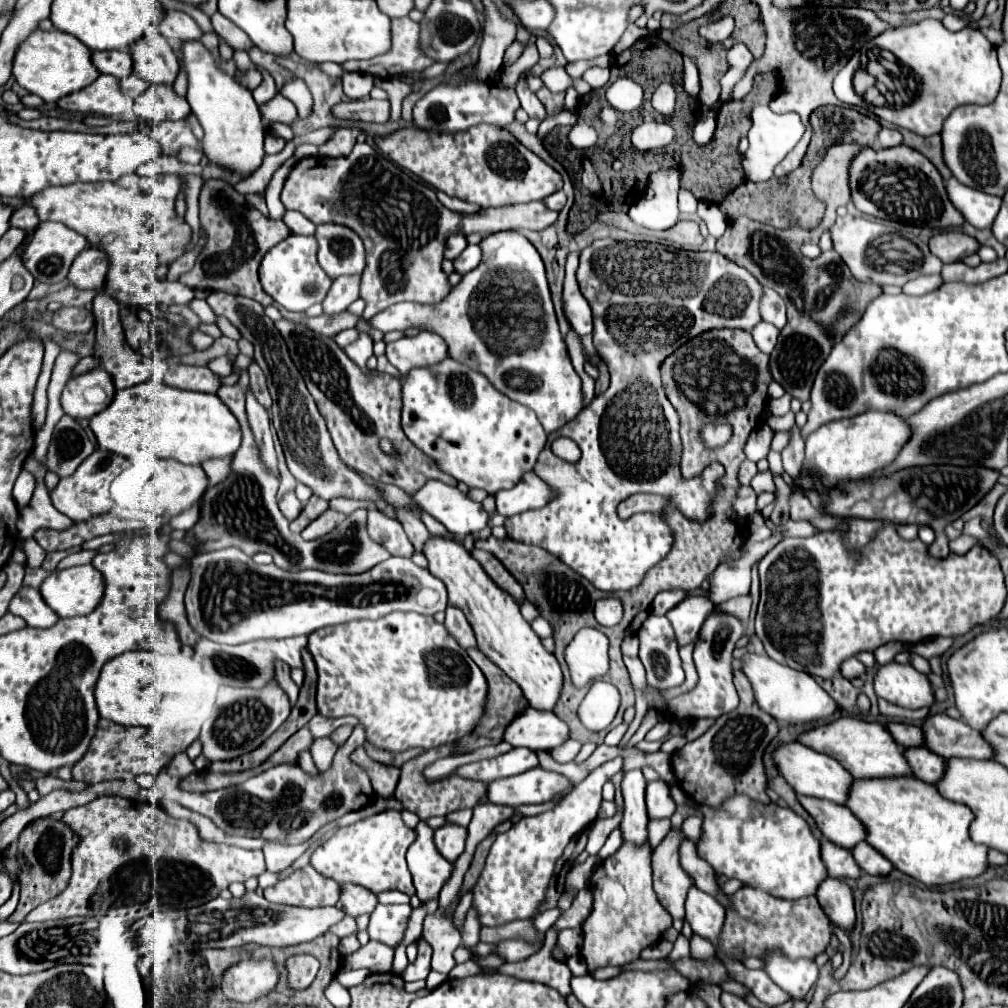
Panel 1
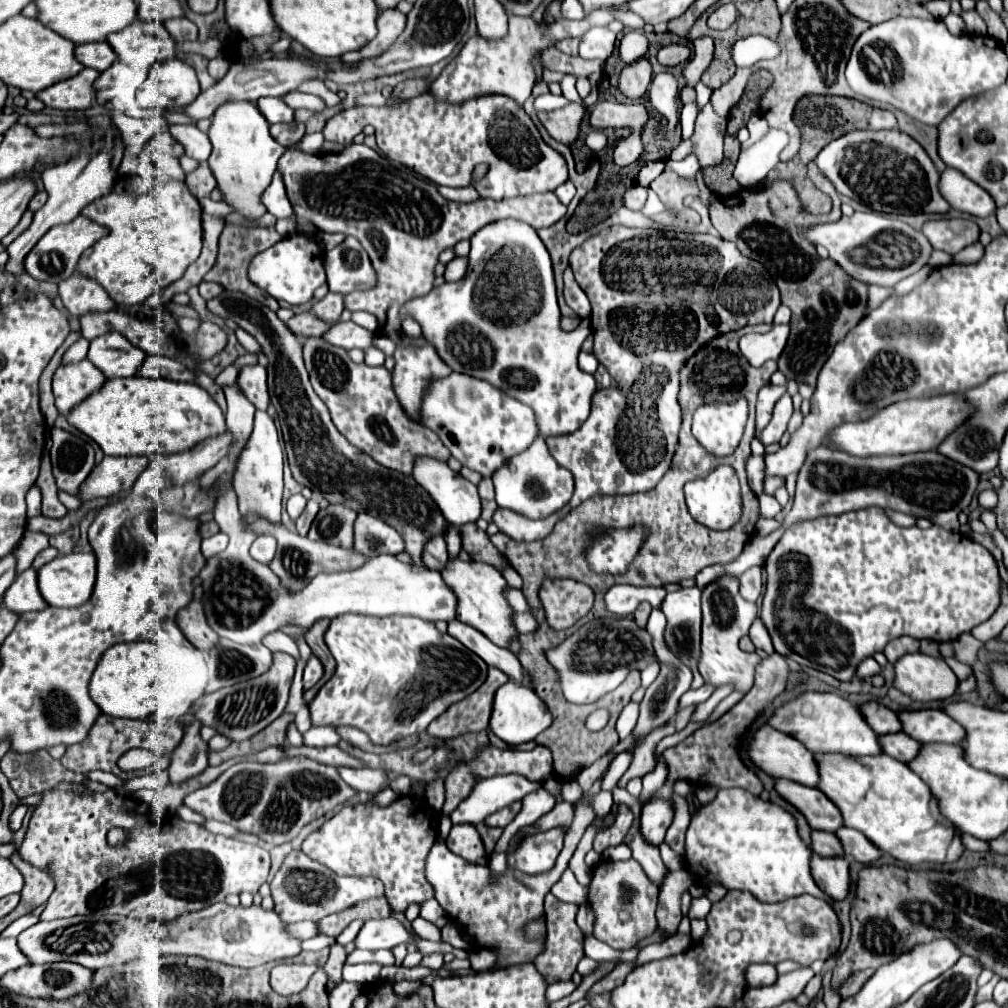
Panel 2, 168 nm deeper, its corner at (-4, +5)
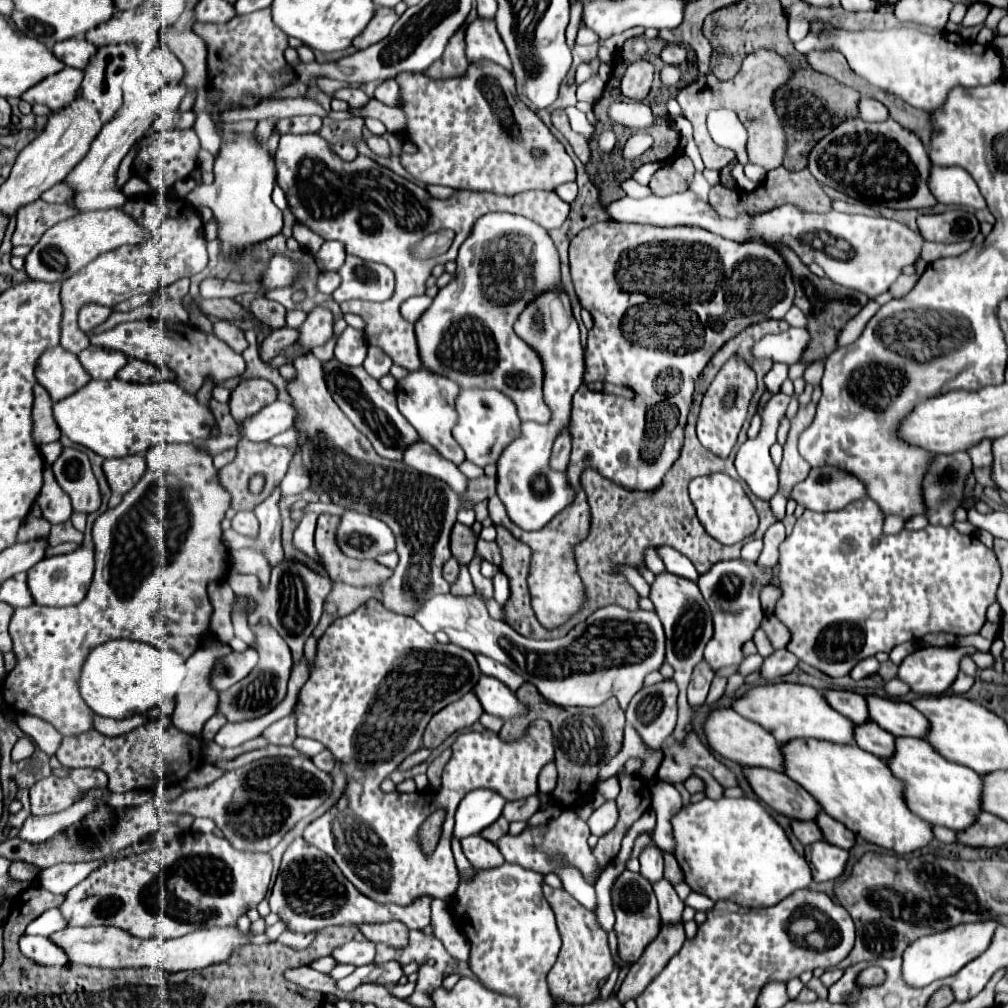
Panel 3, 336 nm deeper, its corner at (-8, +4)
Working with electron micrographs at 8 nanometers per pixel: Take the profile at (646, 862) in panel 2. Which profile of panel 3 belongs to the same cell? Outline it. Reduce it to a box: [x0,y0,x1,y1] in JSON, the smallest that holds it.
[653,878,685,922]

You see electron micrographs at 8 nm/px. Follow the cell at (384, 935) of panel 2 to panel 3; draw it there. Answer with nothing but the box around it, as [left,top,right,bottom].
[331,940,377,966]

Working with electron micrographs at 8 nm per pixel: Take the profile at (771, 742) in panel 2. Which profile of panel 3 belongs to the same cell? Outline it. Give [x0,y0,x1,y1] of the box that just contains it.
[705,708,785,772]

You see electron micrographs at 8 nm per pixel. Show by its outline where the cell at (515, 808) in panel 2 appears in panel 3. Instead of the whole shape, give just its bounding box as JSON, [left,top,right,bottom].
[503,796,539,822]

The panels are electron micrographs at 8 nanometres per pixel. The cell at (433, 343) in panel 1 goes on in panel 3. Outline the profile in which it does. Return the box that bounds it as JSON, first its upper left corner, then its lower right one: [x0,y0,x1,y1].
[397,368,465,464]

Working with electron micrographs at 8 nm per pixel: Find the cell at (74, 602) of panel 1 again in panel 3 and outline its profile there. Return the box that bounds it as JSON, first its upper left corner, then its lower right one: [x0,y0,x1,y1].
[27,548,95,606]

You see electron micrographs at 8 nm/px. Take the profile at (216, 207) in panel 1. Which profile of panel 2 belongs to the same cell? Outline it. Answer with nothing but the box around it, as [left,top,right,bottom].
[205,225,281,311]

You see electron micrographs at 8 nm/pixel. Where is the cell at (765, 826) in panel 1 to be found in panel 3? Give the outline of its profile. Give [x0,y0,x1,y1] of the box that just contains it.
[671,798,813,908]

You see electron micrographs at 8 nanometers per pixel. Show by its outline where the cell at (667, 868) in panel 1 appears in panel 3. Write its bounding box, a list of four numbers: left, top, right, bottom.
[619,922,685,1004]

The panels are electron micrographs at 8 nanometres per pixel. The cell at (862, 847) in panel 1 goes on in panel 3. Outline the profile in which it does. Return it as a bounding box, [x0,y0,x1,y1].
[817,812,855,850]

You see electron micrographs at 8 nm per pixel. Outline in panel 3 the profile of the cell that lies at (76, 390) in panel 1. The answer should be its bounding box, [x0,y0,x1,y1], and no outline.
[35,346,91,402]

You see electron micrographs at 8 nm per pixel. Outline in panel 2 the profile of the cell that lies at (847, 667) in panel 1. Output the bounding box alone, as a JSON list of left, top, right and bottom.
[857,657,881,679]

